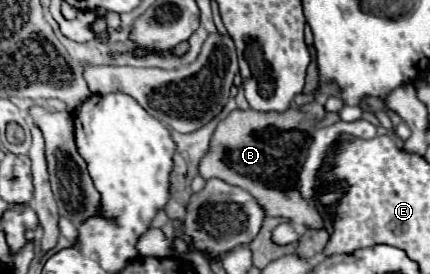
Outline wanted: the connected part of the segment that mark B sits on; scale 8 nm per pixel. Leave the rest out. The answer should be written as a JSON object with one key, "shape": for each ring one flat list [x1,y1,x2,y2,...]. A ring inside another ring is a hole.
{"shape":[[316,101,302,107,288,107,282,113,260,113,252,109,232,111,216,125,210,147,200,159,198,173,204,179,216,177,242,187,258,199,268,217,290,219,298,229,324,229,324,219,318,209,304,201,298,191,298,173,312,141,312,131,322,117,324,107]]}

